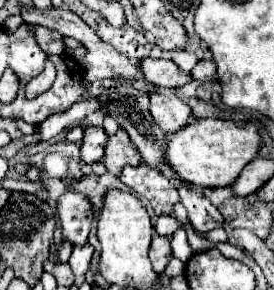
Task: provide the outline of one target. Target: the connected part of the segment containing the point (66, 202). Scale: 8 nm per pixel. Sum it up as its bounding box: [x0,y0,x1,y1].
[57,193,93,245]

